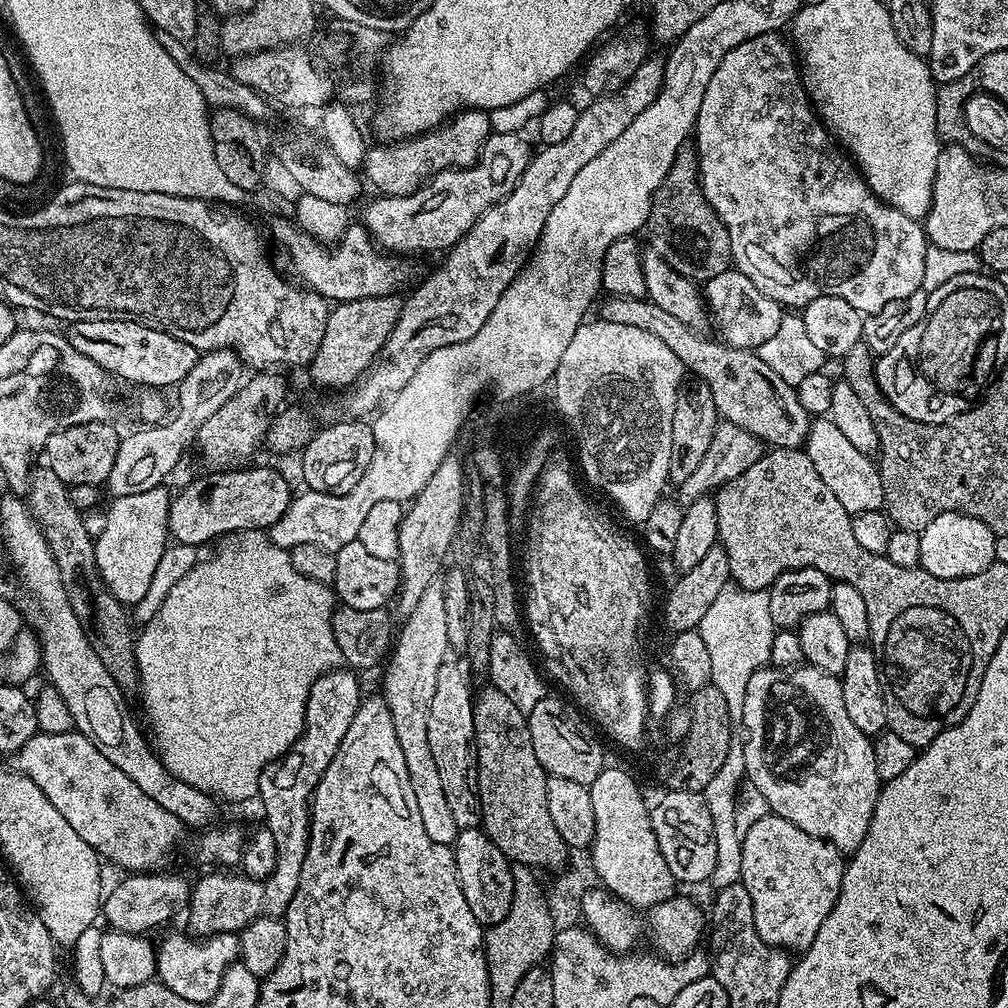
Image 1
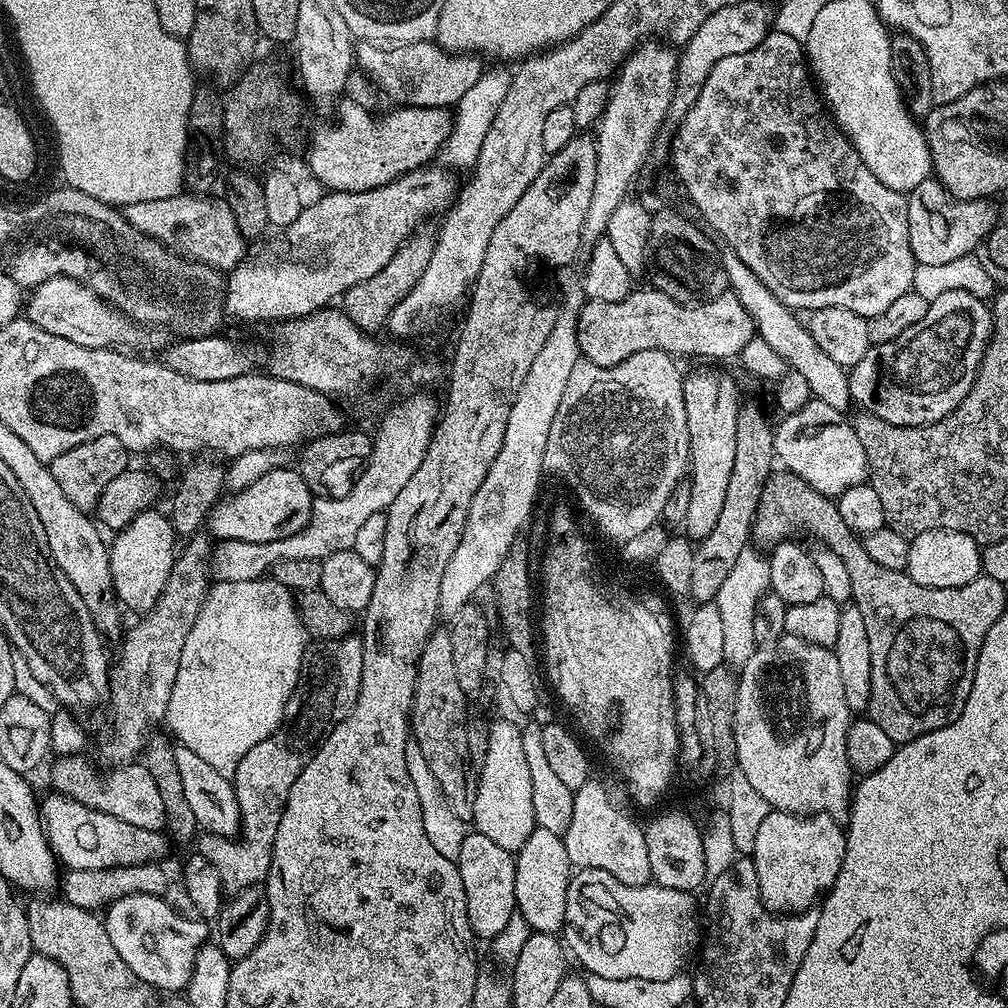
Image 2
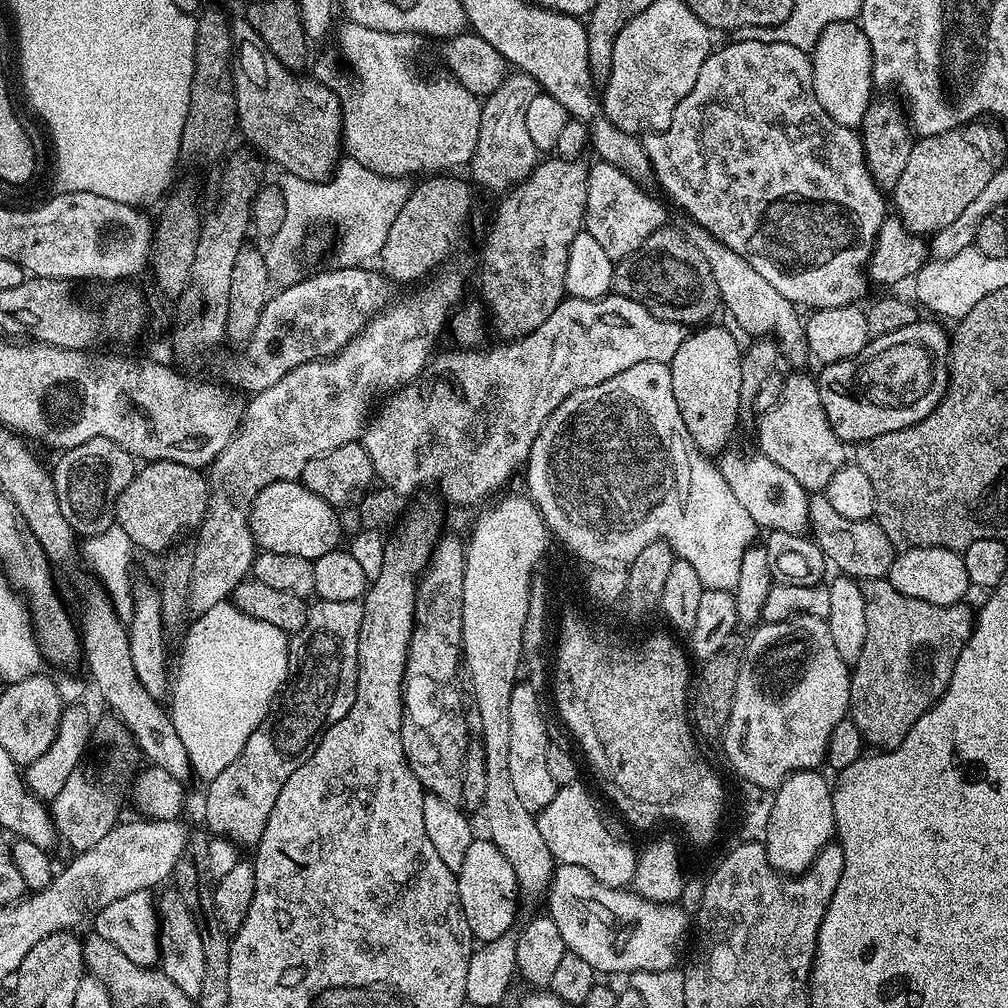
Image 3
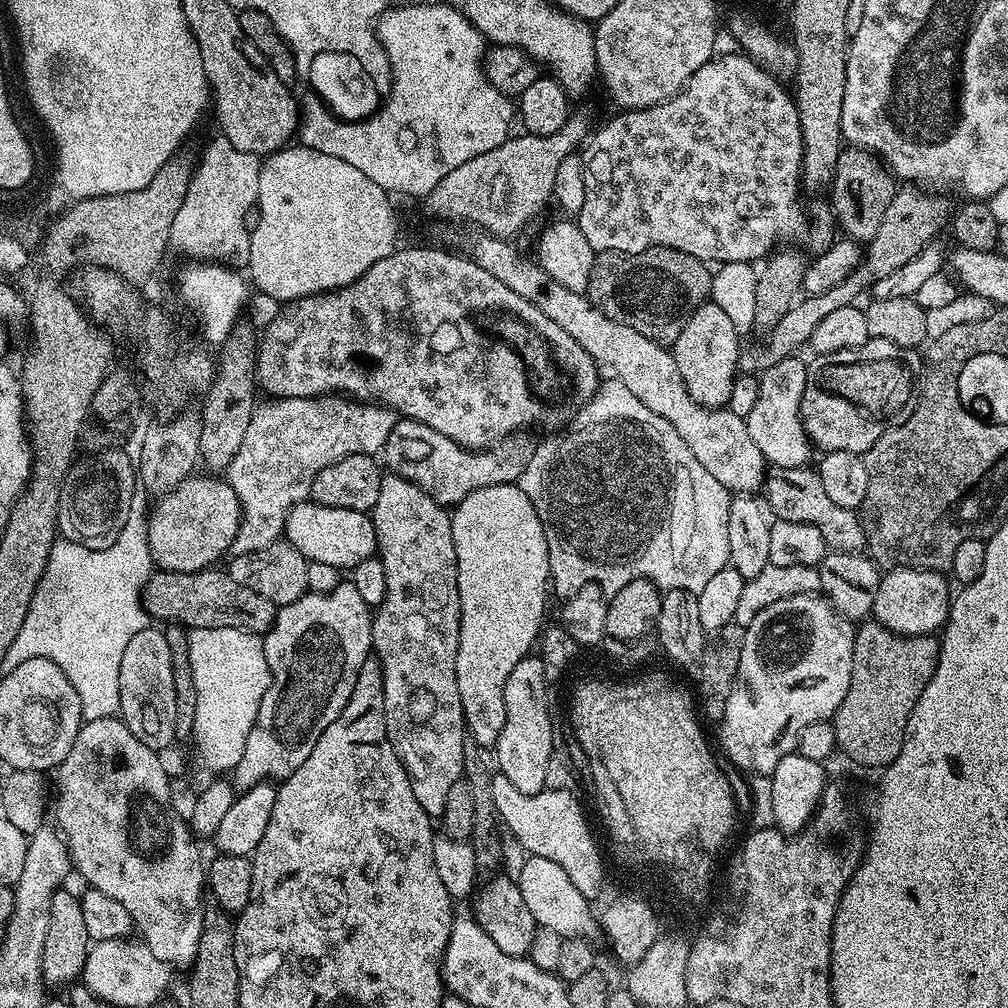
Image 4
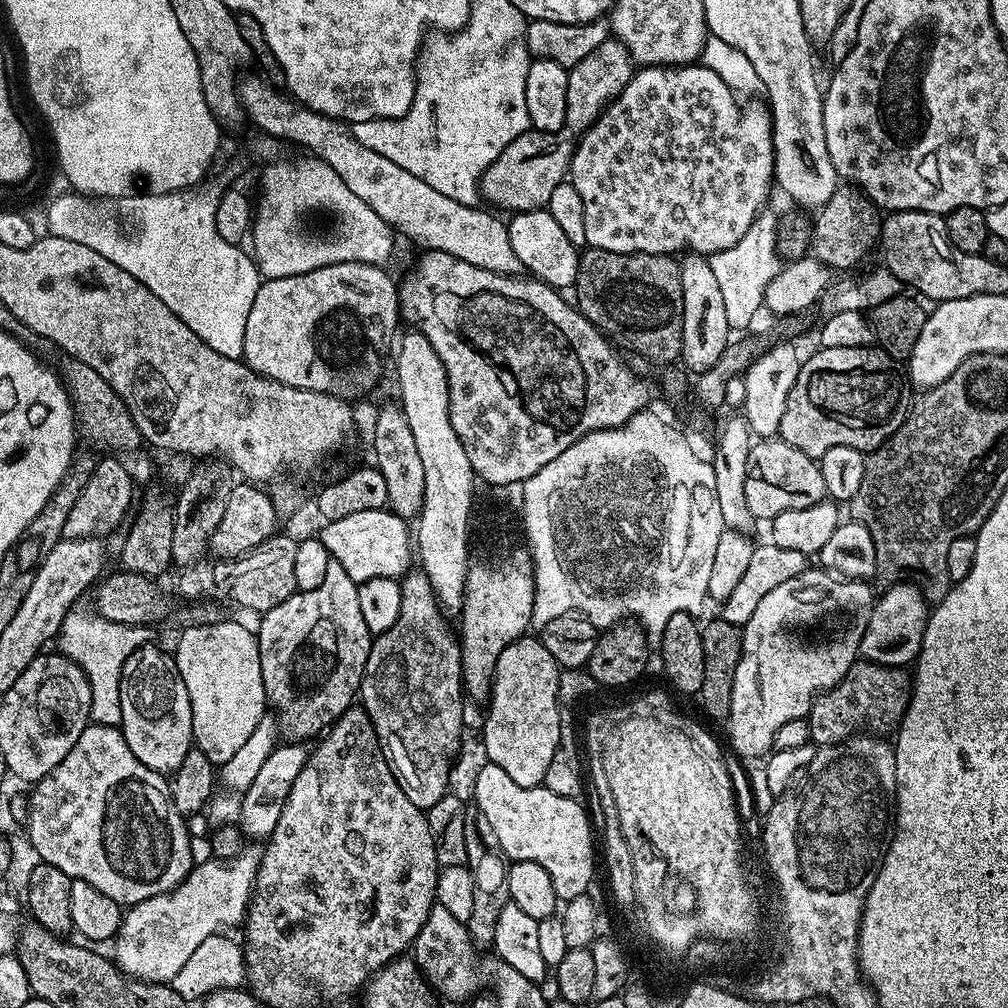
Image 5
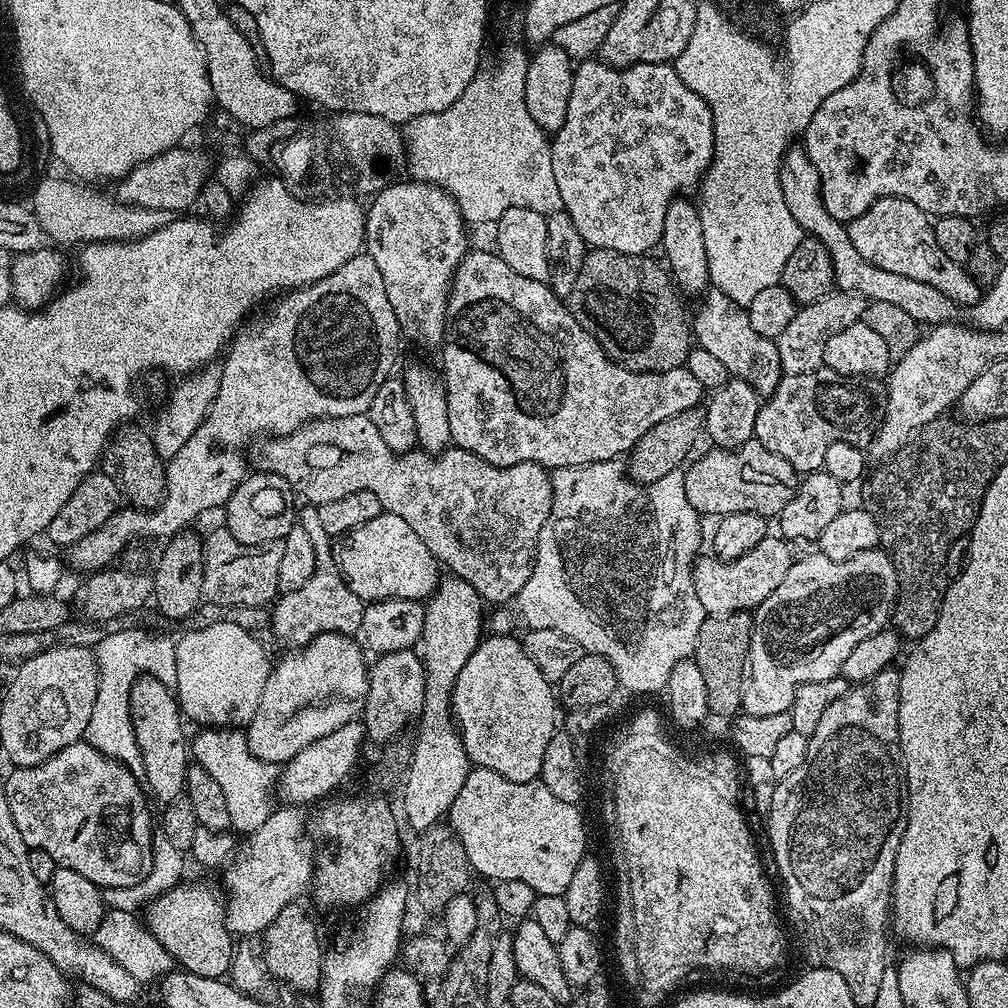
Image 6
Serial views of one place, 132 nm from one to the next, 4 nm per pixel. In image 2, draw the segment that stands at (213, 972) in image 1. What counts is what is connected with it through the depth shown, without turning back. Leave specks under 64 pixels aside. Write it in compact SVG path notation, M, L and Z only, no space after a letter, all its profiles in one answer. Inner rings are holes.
M150 892L134 893L122 896L110 904L103 913L102 919L106 926L106 934L110 934L110 942L114 942L114 950L118 950L122 962L134 970L142 982L146 982L153 990L161 988L168 994L180 994L185 991L192 974L192 959L196 956L197 941L188 940L188 920L179 916L170 905L164 901L165 897Z

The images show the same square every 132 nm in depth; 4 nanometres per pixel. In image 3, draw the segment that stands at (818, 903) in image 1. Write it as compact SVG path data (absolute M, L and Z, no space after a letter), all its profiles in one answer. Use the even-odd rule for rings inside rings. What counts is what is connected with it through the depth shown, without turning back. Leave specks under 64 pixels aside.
M805 770L790 774L780 787L775 789L773 810L763 841L770 866L786 876L798 876L812 867L820 857L820 851L833 843L836 835L834 806L832 805L833 785L820 770Z

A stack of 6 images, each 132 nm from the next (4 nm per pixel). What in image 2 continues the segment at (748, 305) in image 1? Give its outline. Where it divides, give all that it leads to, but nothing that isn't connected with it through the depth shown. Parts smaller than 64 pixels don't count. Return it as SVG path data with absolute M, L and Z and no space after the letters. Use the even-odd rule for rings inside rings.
M645 286L637 287L629 292L622 302L598 302L588 300L584 309L580 312L576 332L580 336L580 350L583 359L602 366L612 368L620 364L626 358L638 354L642 350L658 350L666 352L673 358L680 356L709 356L709 361L724 362L731 356L739 357L743 347L756 335L756 324L750 318L746 306L733 294L731 290L715 296L712 300L705 300L703 304L680 304L672 300L666 294L662 294L657 288Z

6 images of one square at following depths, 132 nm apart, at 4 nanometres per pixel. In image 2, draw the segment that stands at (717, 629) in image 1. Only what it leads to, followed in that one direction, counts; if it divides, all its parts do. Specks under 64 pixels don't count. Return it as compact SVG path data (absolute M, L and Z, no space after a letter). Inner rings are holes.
M746 550L738 554L734 570L726 574L726 582L718 590L716 600L722 614L722 650L725 661L732 666L743 666L756 651L758 645L754 638L754 610L760 597L770 588L770 566L765 553Z

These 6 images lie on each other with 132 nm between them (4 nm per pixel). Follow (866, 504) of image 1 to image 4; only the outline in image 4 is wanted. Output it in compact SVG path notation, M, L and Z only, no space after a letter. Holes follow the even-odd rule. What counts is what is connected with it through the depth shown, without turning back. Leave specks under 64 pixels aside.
M793 354L782 358L782 362L770 366L762 373L759 377L757 401L747 417L750 438L754 438L758 450L762 450L765 461L778 468L803 468L811 461L808 459L814 453L814 445L809 440L800 417L808 364L798 357L799 355Z

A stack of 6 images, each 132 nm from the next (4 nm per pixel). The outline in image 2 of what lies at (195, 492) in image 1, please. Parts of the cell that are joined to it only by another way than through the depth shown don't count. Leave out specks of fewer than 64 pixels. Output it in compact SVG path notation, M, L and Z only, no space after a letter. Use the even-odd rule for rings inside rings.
M295 467L272 468L256 482L250 482L250 486L241 492L233 493L230 499L226 498L214 506L208 513L206 528L213 537L216 535L217 541L274 542L290 538L290 534L296 534L308 525L312 517L313 499L312 492Z

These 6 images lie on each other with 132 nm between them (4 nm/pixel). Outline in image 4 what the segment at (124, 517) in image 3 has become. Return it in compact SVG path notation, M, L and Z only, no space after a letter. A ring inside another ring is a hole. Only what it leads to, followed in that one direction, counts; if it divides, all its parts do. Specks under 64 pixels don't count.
M192 474L187 478L183 479L177 487L171 492L163 494L157 499L156 505L149 511L147 517L147 544L150 546L150 554L153 565L161 571L167 571L172 573L194 573L202 572L213 567L212 564L220 555L225 551L226 553L231 549L232 542L238 534L238 526L240 525L240 503L238 502L238 494L234 494L234 490L228 485L227 479L224 478L212 478L216 480L210 480L206 476L198 476L199 474Z

